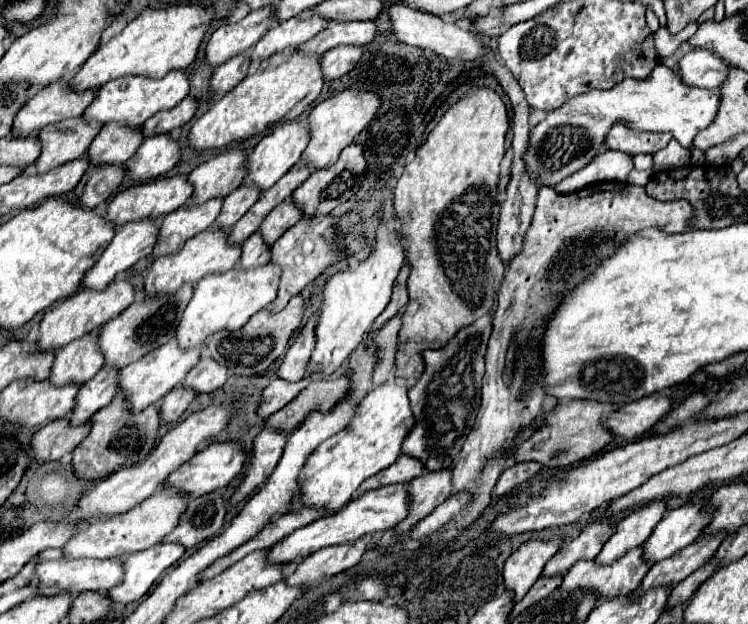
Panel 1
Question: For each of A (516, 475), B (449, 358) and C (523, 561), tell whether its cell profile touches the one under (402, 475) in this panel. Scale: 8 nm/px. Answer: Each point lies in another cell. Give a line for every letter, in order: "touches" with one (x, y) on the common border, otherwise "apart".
A: apart
B: touches (414, 459)
C: apart

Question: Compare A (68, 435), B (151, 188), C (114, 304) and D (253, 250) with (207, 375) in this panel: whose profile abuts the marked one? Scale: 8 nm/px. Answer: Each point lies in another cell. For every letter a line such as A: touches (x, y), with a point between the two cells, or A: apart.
A: apart
B: apart
C: apart
D: apart

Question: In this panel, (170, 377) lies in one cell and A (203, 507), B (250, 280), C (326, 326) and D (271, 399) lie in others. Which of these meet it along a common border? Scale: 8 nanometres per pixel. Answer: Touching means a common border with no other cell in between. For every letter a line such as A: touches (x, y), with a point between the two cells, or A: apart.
A: apart
B: touches (189, 347)
C: apart
D: apart

